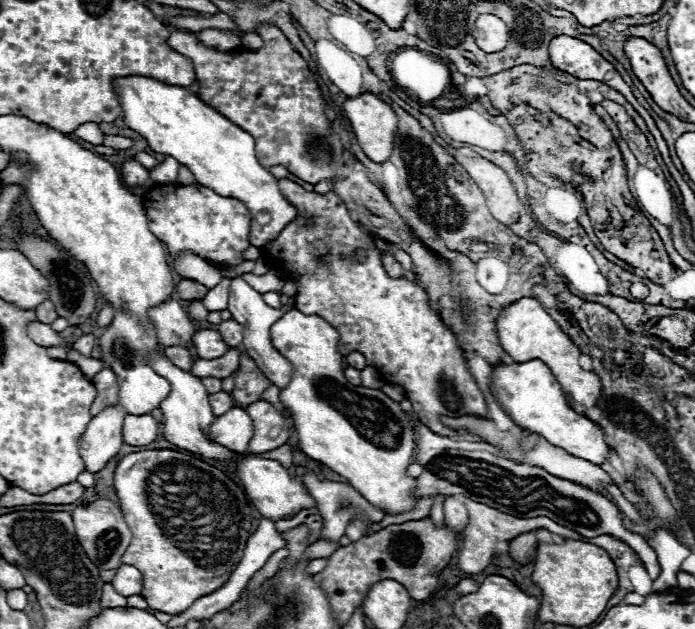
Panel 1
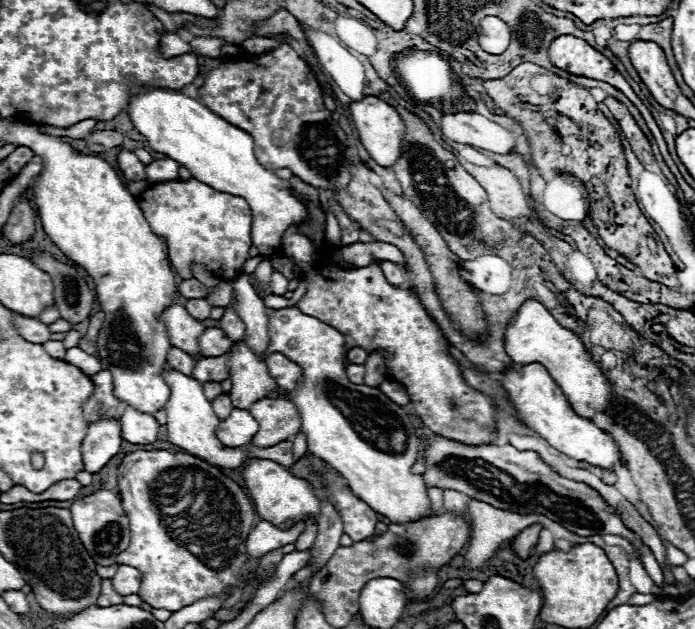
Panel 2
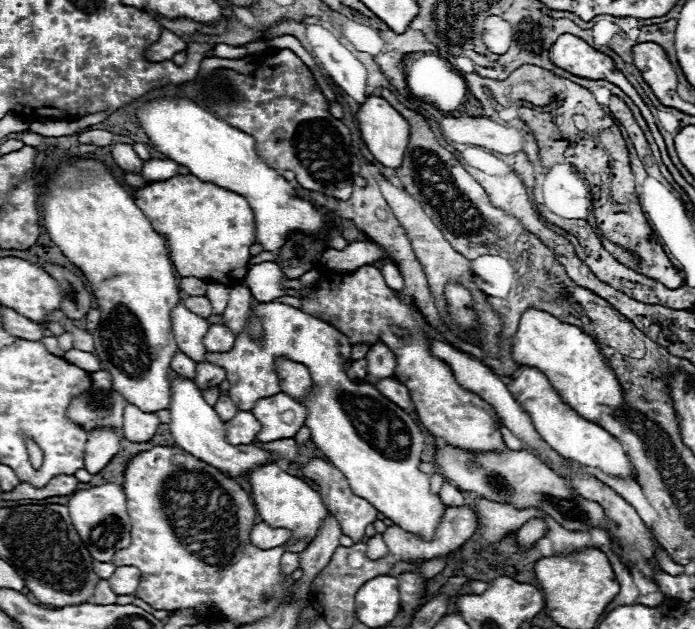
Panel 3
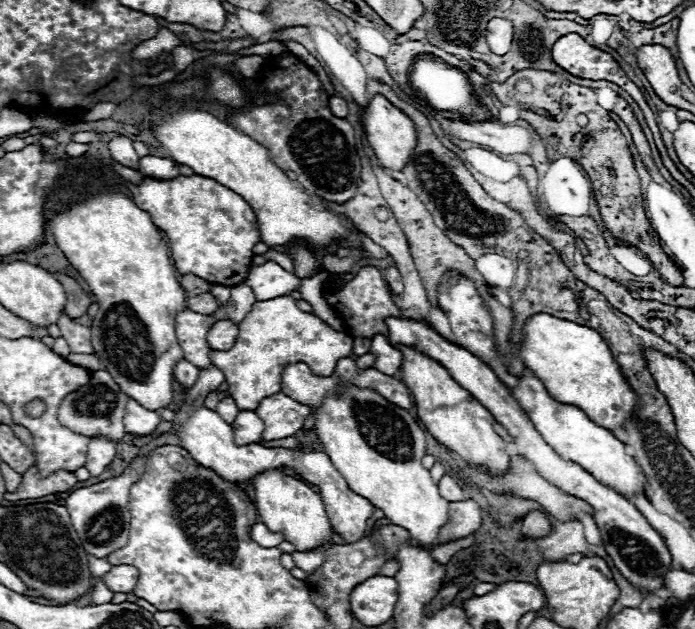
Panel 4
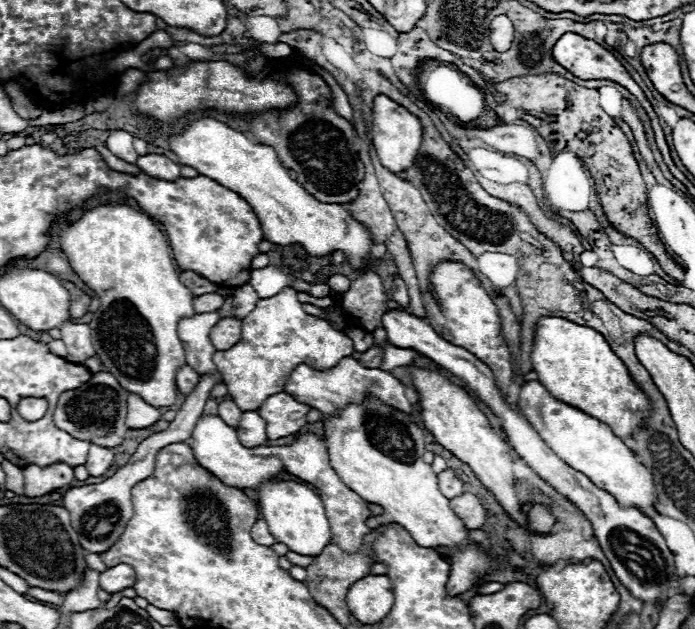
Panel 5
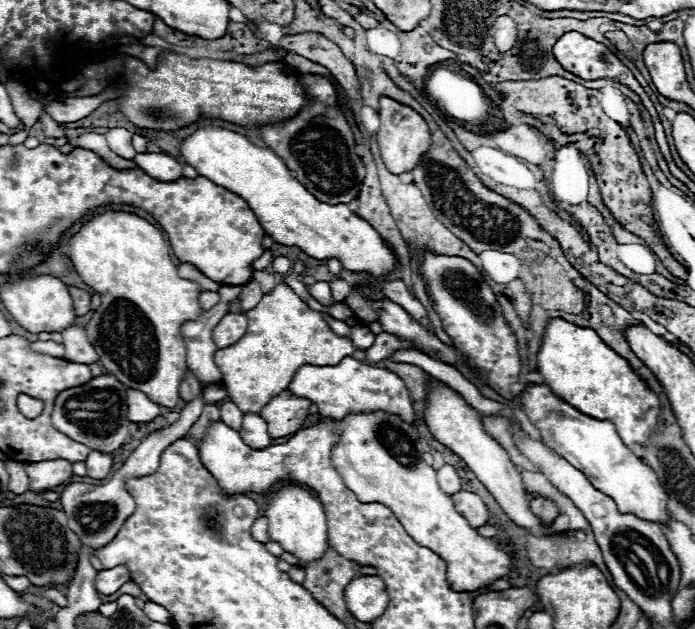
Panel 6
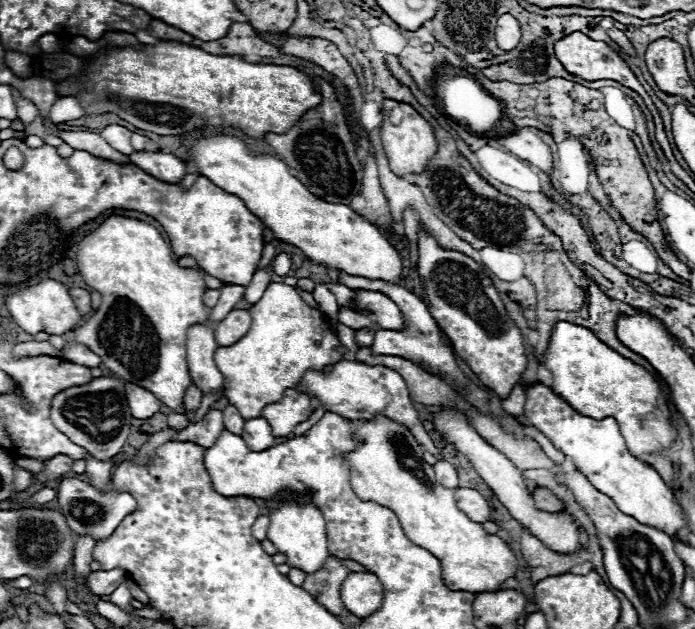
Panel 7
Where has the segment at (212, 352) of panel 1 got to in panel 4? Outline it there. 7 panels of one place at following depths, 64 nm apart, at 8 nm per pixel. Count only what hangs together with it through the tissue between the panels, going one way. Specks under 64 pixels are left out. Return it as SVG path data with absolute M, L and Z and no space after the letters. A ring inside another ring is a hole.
M218 320L210 332L208 332L208 346L212 350L230 350L236 342L238 336L238 326L232 324L230 320Z

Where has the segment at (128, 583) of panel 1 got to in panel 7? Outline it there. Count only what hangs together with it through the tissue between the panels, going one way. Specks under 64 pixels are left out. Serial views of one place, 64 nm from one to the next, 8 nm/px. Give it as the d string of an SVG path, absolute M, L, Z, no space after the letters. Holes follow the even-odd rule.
M112 568L112 570L98 570L88 576L88 588L98 594L98 596L108 596L112 594L124 580L126 572L122 568Z

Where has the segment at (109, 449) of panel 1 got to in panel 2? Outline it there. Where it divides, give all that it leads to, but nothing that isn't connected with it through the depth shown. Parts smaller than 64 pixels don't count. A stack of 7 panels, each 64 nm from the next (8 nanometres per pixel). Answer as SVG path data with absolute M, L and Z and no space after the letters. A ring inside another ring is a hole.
M100 418L88 426L86 438L82 442L82 456L86 472L98 472L106 462L120 452L122 434L118 418Z

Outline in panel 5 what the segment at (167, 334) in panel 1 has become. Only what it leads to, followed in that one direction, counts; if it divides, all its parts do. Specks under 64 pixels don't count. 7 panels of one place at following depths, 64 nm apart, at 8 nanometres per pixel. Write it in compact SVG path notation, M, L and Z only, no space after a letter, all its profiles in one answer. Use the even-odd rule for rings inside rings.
M206 312L186 316L178 322L178 336L186 348L186 364L192 366L198 374L216 372L216 366L212 362L216 348L210 342L210 330L218 320L218 312Z

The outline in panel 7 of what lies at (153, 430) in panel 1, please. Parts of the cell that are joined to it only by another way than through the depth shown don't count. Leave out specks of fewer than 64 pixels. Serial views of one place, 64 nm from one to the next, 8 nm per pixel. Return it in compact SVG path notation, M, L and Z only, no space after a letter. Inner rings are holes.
M126 384L126 398L128 398L128 406L130 406L130 414L138 420L150 418L156 412L160 412L160 402L144 388L134 386L134 384Z

